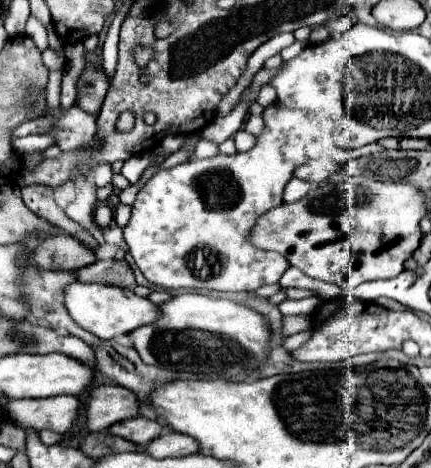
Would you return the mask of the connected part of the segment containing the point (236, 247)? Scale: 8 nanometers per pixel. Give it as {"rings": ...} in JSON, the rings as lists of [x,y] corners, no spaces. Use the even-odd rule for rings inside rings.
{"rings":[[[275,92],[275,104],[271,104],[269,108],[265,108],[263,112],[263,120],[265,120],[265,128],[261,134],[257,134],[257,142],[251,150],[247,152],[235,152],[231,156],[225,156],[225,154],[217,154],[217,156],[211,156],[211,158],[189,158],[187,162],[183,164],[177,164],[173,168],[161,168],[157,170],[147,182],[145,186],[139,190],[137,194],[137,200],[133,204],[133,214],[131,214],[131,220],[129,224],[123,228],[123,236],[125,236],[125,242],[129,246],[129,252],[135,260],[135,264],[139,266],[139,270],[143,272],[143,276],[153,282],[155,286],[161,286],[161,288],[167,288],[167,290],[177,290],[177,288],[205,288],[205,290],[221,290],[221,292],[253,292],[257,290],[259,286],[265,286],[265,284],[275,284],[279,282],[279,278],[283,276],[283,272],[289,268],[289,262],[285,260],[285,256],[279,256],[277,252],[265,252],[265,250],[259,250],[259,248],[251,248],[251,244],[247,244],[247,232],[251,230],[251,224],[255,224],[255,220],[263,214],[263,212],[269,212],[271,208],[279,206],[283,202],[283,188],[285,184],[291,180],[293,176],[293,170],[305,162],[309,162],[316,156],[314,152],[318,152],[318,156],[324,159],[329,156],[335,162],[335,148],[343,148],[347,150],[347,142],[343,140],[351,140],[351,134],[349,130],[341,128],[341,120],[333,122],[331,118],[323,118],[319,114],[313,112],[301,112],[301,110],[289,110],[289,108],[283,108],[279,102],[277,102],[277,93]]]}

